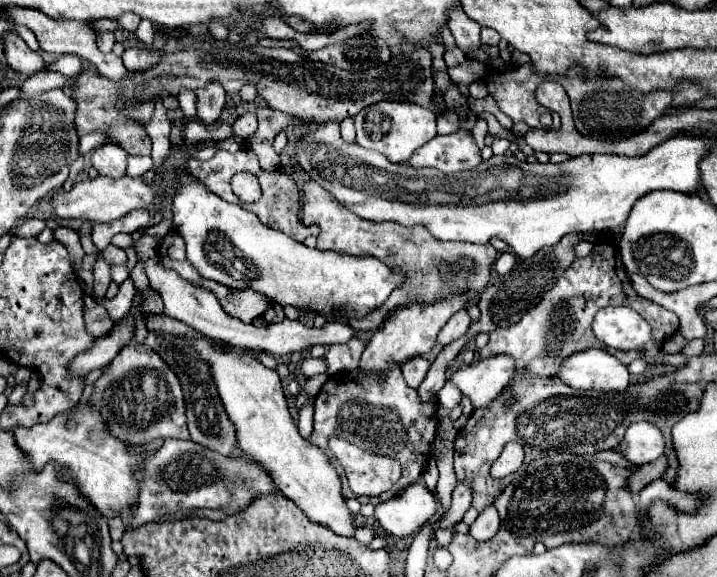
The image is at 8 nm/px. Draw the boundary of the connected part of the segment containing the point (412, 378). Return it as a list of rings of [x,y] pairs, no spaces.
[[[416,356],[416,358],[410,358],[408,362],[404,362],[402,374],[404,374],[404,380],[408,382],[408,386],[418,388],[420,382],[424,380],[428,368],[430,368],[430,362],[426,358],[422,358],[422,356]]]

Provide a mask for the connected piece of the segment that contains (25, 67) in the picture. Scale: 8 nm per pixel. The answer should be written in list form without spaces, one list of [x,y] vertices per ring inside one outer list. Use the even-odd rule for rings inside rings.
[[[10,32],[4,36],[4,48],[6,48],[6,58],[8,58],[8,66],[14,68],[16,72],[20,74],[26,74],[26,76],[32,76],[32,74],[38,74],[38,72],[44,72],[48,70],[42,56],[34,50],[30,50],[26,46],[26,42]]]

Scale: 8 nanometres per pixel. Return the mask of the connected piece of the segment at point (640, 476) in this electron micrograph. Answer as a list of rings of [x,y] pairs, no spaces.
[[[666,456],[658,458],[656,462],[650,462],[650,464],[640,466],[640,468],[638,468],[636,472],[632,472],[632,476],[630,476],[630,488],[632,488],[632,492],[640,492],[640,490],[642,490],[644,486],[648,486],[650,482],[662,478],[664,472],[666,472],[666,468],[668,468],[668,458],[666,458]]]

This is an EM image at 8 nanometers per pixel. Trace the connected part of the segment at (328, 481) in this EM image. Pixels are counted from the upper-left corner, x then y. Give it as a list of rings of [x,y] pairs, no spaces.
[[[188,336],[182,338],[188,340],[188,344],[194,346],[196,354],[210,366],[212,380],[218,388],[224,410],[236,428],[236,438],[242,452],[250,458],[256,458],[256,462],[260,462],[260,466],[268,470],[276,488],[286,498],[296,502],[310,520],[326,524],[336,534],[354,536],[352,514],[348,512],[342,498],[340,478],[328,462],[328,456],[298,434],[298,428],[288,412],[280,376],[276,374],[276,370],[266,368],[254,356],[236,352],[232,346],[216,346],[214,340],[206,336],[198,340]]]

